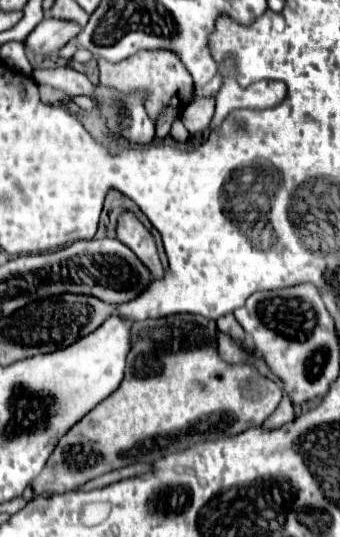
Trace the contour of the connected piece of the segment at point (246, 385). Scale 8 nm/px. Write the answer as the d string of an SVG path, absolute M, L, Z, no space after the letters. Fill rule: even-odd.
M176 314L176 316L166 316L160 320L144 320L144 322L134 322L132 328L132 352L128 356L128 368L126 368L126 376L120 384L120 388L108 396L108 400L104 400L104 404L98 404L88 416L84 416L84 420L80 420L80 424L76 424L76 428L72 428L72 432L68 432L68 436L64 436L60 440L60 444L56 446L56 450L52 452L52 456L48 458L48 464L44 468L44 474L40 474L30 488L24 492L26 502L30 502L32 498L36 498L36 494L64 494L70 490L76 490L80 484L98 478L106 472L112 472L116 468L124 468L136 462L154 462L160 456L166 456L168 452L176 452L180 448L188 448L188 444L194 444L194 440L214 440L216 436L232 436L232 434L240 434L252 426L260 426L280 404L282 400L282 390L278 384L274 384L270 378L262 376L260 372L256 372L256 368L252 368L248 362L242 364L230 364L226 360L220 358L218 354L218 326L214 320L200 316L200 314Z

